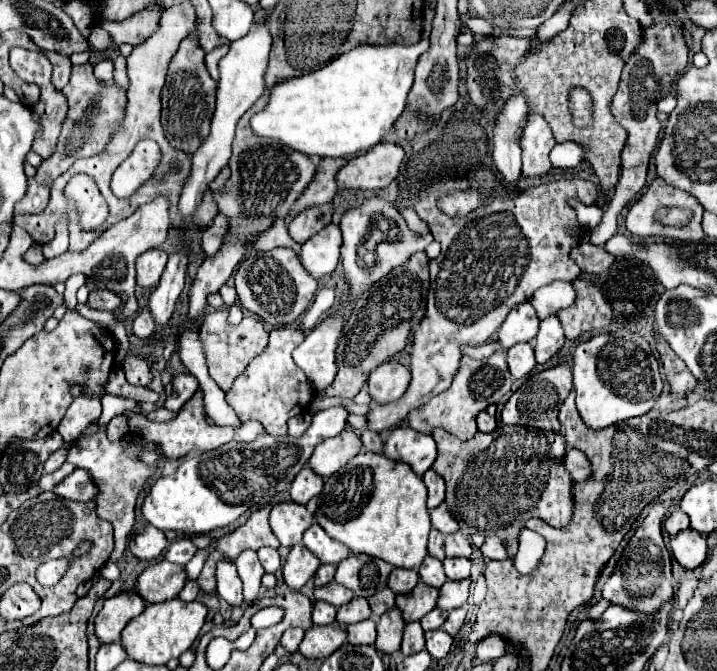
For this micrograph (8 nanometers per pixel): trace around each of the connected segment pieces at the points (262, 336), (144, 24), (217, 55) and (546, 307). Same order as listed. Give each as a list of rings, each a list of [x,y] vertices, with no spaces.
[[[218,308],[212,310],[208,314],[204,314],[202,322],[200,322],[200,338],[204,342],[204,350],[206,350],[206,360],[208,360],[208,368],[210,368],[210,378],[216,380],[216,384],[228,392],[232,382],[236,380],[236,376],[240,376],[248,364],[264,352],[266,344],[268,344],[268,332],[262,326],[262,320],[258,316],[244,316],[244,320],[238,326],[232,326],[228,322],[228,308]]]
[[[152,2],[150,6],[146,6],[144,10],[140,10],[138,14],[122,20],[122,22],[104,22],[104,30],[108,30],[108,34],[112,36],[114,46],[124,44],[142,44],[144,40],[148,40],[154,32],[156,26],[160,26],[160,18],[162,18],[162,6],[158,2]]]
[[[220,46],[220,48],[212,50],[210,54],[206,54],[206,68],[208,68],[210,76],[212,76],[216,82],[220,80],[220,76],[218,76],[218,60],[220,60],[226,52],[228,52],[228,46]]]
[[[552,282],[548,286],[542,286],[536,290],[536,294],[530,298],[530,304],[534,306],[540,320],[546,316],[556,314],[556,310],[570,306],[574,302],[574,290],[570,282]]]

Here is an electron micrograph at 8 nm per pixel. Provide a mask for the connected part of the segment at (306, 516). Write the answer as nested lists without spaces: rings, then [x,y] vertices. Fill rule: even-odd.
[[[278,502],[270,512],[270,528],[282,546],[296,546],[304,530],[312,524],[312,514],[296,502]]]

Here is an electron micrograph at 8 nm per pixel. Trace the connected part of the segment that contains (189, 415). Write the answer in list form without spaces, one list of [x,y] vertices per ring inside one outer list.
[[[198,388],[198,392],[182,406],[182,410],[176,414],[174,420],[168,420],[168,422],[150,422],[146,420],[146,416],[142,414],[136,414],[132,410],[124,412],[126,420],[128,420],[128,428],[132,434],[138,434],[142,436],[146,442],[156,442],[164,454],[168,454],[168,458],[182,458],[190,452],[208,452],[212,448],[218,448],[218,446],[224,446],[232,440],[234,436],[234,428],[222,428],[222,426],[210,426],[206,422],[206,410],[204,410],[204,392]]]

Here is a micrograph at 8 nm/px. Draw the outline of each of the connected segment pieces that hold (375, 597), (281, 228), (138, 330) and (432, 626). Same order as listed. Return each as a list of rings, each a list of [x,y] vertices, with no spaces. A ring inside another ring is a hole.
[[[386,586],[386,588],[378,590],[376,594],[372,594],[372,596],[368,598],[368,602],[370,602],[370,608],[372,608],[372,616],[378,618],[378,616],[384,614],[386,610],[394,608],[394,604],[396,604],[396,594],[392,594],[392,590]]]
[[[280,218],[272,224],[272,230],[264,232],[258,242],[256,242],[256,250],[260,252],[268,252],[272,248],[278,248],[278,246],[284,246],[284,248],[292,248],[296,254],[300,254],[300,244],[294,242],[288,234],[288,228],[286,228],[286,222]]]
[[[140,310],[132,322],[132,332],[134,336],[138,336],[140,340],[150,338],[152,336],[152,316],[148,314],[148,310]]]
[[[434,608],[430,614],[426,614],[422,620],[420,620],[420,624],[422,624],[422,628],[428,632],[428,630],[438,630],[438,628],[442,628],[442,624],[444,624],[444,620],[448,618],[448,612],[446,610],[440,610],[440,608]]]

